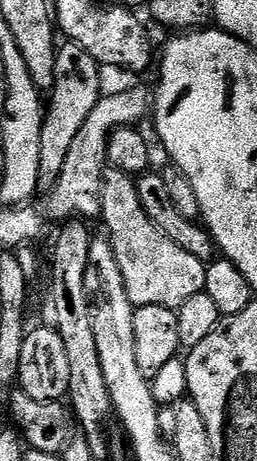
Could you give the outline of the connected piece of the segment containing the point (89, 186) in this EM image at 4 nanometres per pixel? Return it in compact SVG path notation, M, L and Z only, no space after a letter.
M141 86L126 90L121 94L102 95L100 102L87 114L83 126L79 126L79 134L71 142L71 150L67 150L67 162L59 170L56 184L52 185L49 197L42 202L41 208L49 220L66 221L68 218L100 217L101 214L101 174L107 166L105 151L109 134L114 128L127 128L140 125L140 120L150 115L151 96Z

